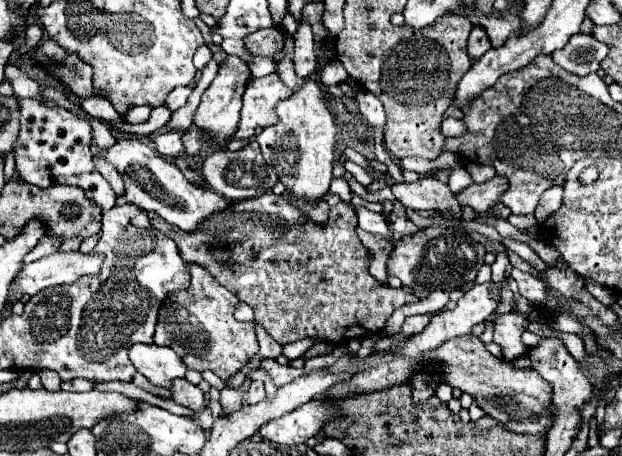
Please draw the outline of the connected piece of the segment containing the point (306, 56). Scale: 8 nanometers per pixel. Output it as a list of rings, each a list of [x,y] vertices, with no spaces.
[[[300,23],[298,31],[294,33],[294,69],[296,75],[306,79],[316,73],[316,55],[314,55],[314,33],[310,31],[308,23]]]

